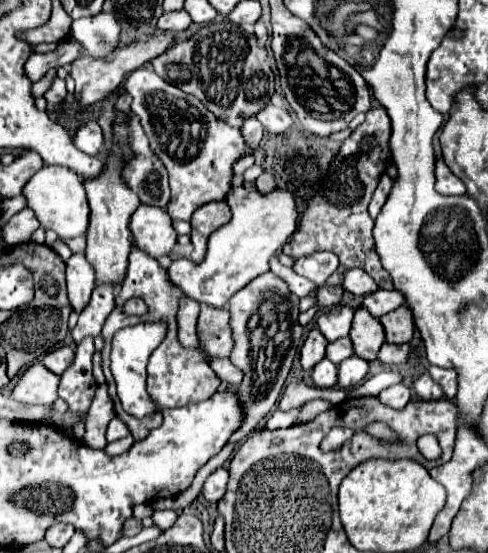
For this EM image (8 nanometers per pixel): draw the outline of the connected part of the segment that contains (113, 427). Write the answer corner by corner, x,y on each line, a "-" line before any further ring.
113,418
107,426
107,440
113,442
113,440
119,440
119,438
125,438
129,436
129,428
119,420
119,418

